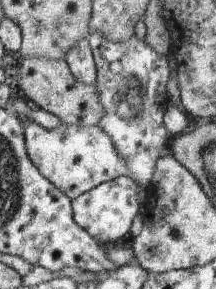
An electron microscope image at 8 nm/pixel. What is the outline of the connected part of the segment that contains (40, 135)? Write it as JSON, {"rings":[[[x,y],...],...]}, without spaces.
{"rings":[[[29,119],[21,121],[25,125],[29,158],[53,185],[57,185],[57,188],[71,199],[88,193],[103,183],[130,175],[127,159],[119,155],[113,139],[99,124],[90,127],[64,124],[47,130]]]}

